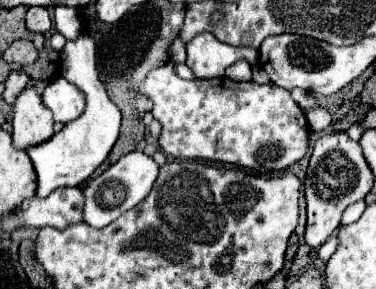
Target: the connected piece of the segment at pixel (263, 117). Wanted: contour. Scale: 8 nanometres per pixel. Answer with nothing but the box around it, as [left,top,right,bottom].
[139,61,309,175]

